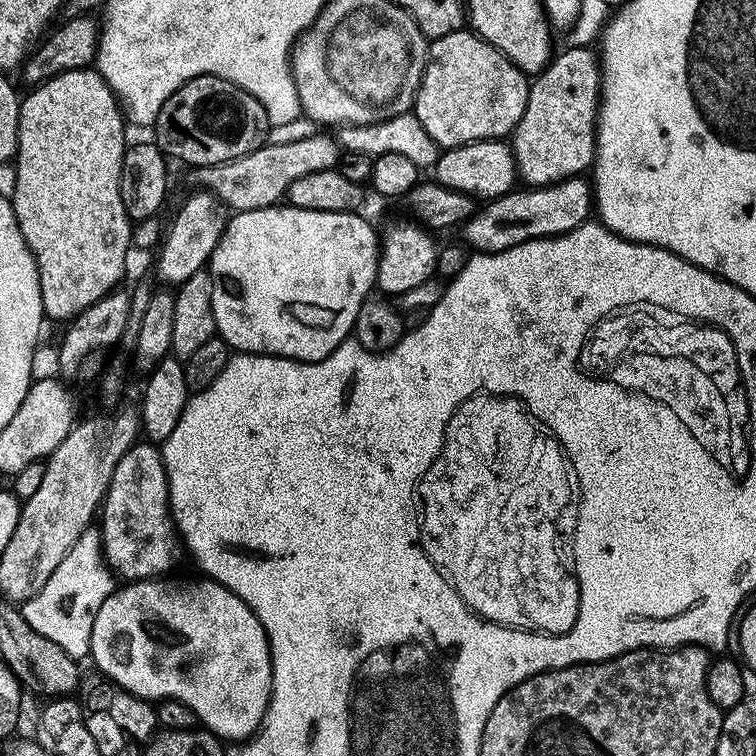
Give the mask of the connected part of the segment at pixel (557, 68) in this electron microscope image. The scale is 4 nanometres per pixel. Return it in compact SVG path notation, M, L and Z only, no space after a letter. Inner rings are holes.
M568 46L564 50L565 52L557 51L548 67L531 81L526 110L522 114L515 132L510 137L510 147L512 156L516 160L519 179L524 180L525 185L534 188L543 188L545 184L557 184L560 180L587 173L591 169L592 161L596 158L596 109L600 107L600 62L597 53L591 47L574 48Z

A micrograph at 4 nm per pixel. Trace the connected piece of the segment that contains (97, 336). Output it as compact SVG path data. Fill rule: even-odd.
M113 290L103 296L94 306L80 313L67 325L68 333L60 344L60 372L65 381L80 384L83 380L92 380L105 371L109 363L108 351L115 349L122 338L127 315L130 311L130 296L127 291ZM105 363L105 364L104 364ZM105 366L105 367L104 367Z

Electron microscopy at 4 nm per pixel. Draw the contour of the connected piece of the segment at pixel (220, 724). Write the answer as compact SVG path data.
M153 578L151 580L133 580L125 583L124 588L117 587L102 602L98 610L98 618L94 618L94 630L92 631L92 646L90 660L93 660L101 668L103 675L118 687L133 692L141 700L157 702L156 700L181 700L194 715L199 723L224 742L243 742L253 735L264 722L264 714L268 711L268 701L272 699L272 652L268 648L268 635L264 632L262 622L226 586L222 586L211 578L199 578L200 580L168 580L169 578Z

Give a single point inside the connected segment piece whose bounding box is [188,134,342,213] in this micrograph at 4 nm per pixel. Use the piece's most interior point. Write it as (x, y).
(260, 179)

